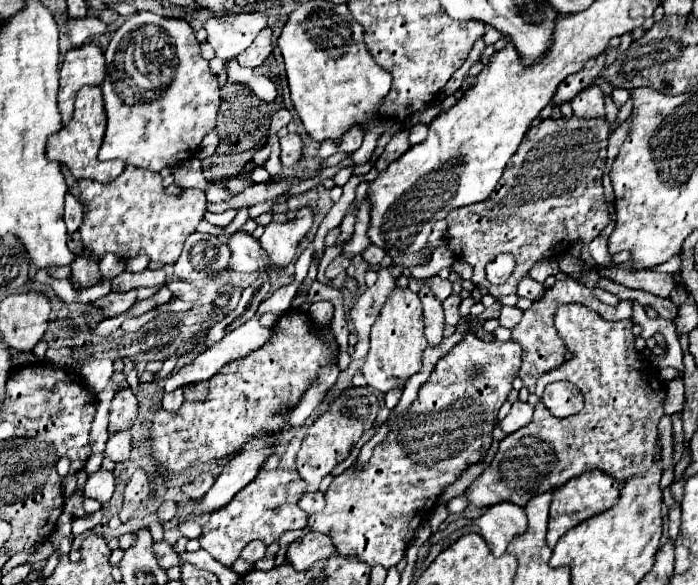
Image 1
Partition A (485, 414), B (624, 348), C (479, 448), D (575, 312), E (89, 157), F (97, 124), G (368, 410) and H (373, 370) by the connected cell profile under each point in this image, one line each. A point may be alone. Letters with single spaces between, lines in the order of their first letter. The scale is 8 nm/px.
A C
B D
E F
G
H

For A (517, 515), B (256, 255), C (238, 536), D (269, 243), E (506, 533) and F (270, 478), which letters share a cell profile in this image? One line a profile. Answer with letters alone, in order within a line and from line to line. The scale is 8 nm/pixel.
A E
B
C F
D

